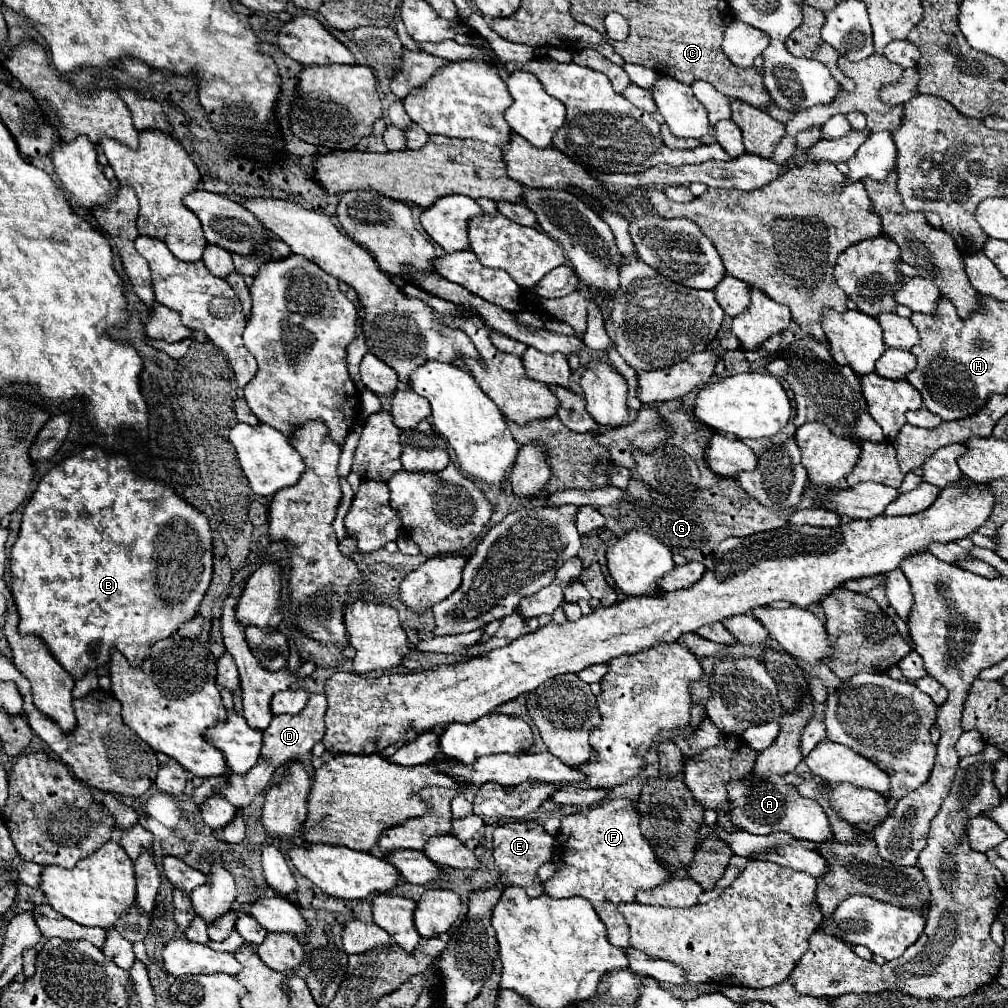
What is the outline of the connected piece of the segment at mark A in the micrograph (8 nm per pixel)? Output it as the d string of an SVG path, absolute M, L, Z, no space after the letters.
M747 772L741 780L731 780L727 784L727 800L729 800L729 816L731 824L749 834L773 834L787 832L797 840L825 842L831 838L831 826L823 808L811 800L803 798L793 784L779 774L757 774Z

